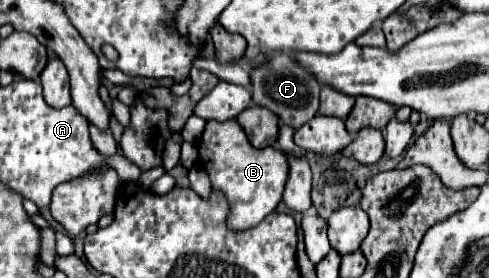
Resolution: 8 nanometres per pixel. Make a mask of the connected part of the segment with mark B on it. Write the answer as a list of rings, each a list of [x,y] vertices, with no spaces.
[[[235,119],[225,123],[217,121],[207,123],[203,137],[199,141],[199,157],[205,165],[205,171],[211,177],[211,187],[225,193],[229,201],[231,213],[227,225],[231,229],[255,227],[279,205],[289,173],[289,163],[285,153],[273,147],[265,149],[251,147],[245,131]]]

